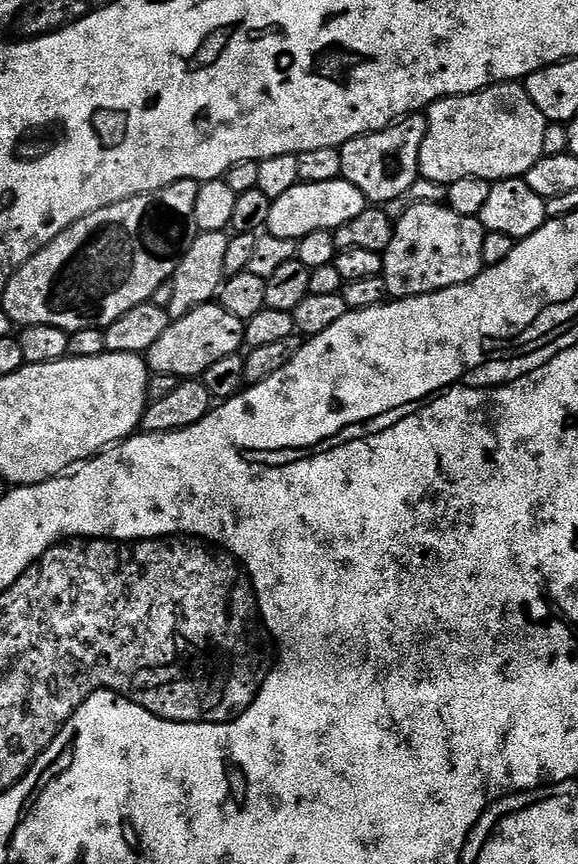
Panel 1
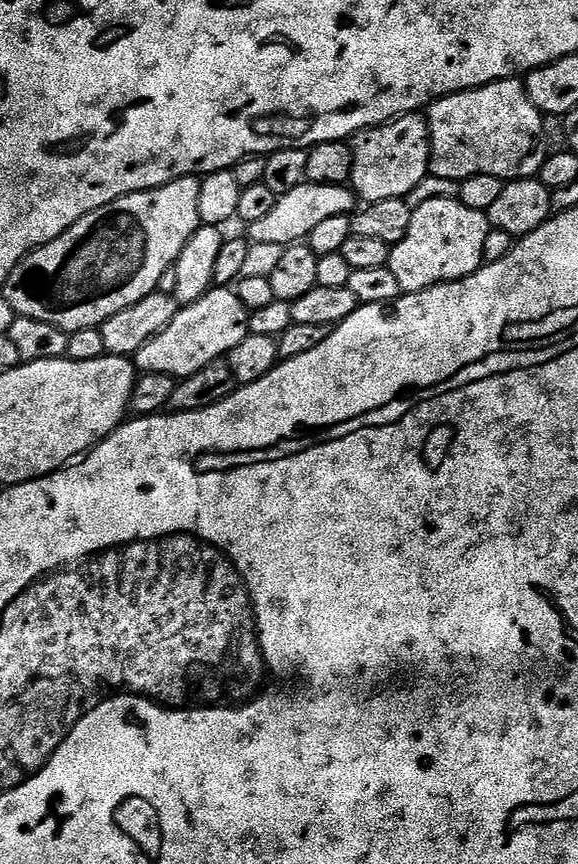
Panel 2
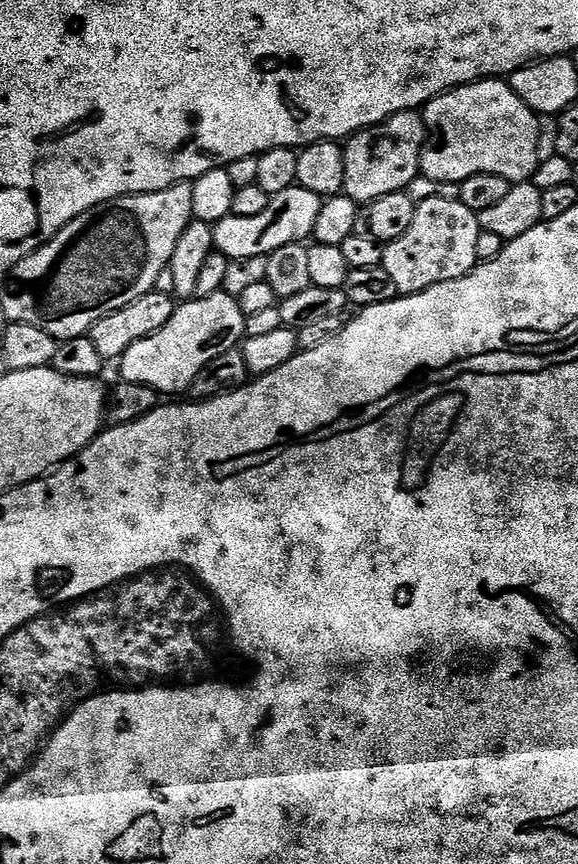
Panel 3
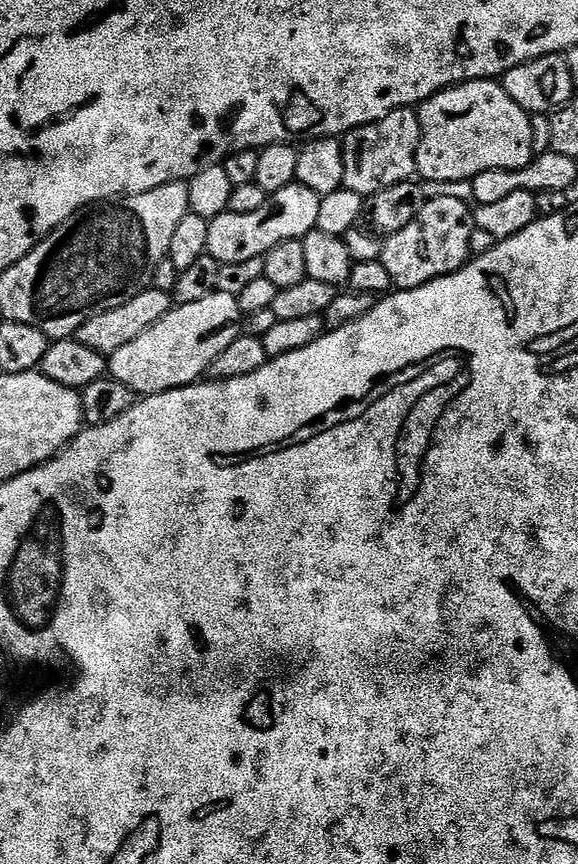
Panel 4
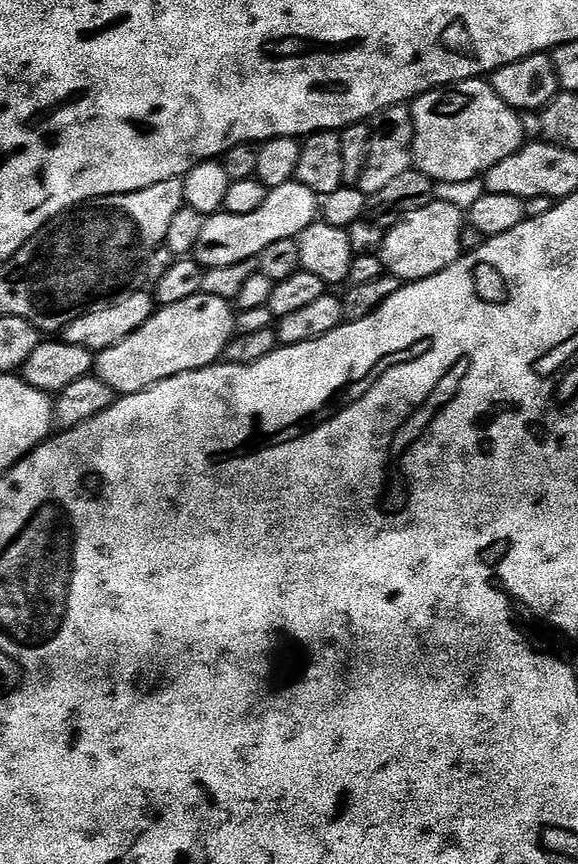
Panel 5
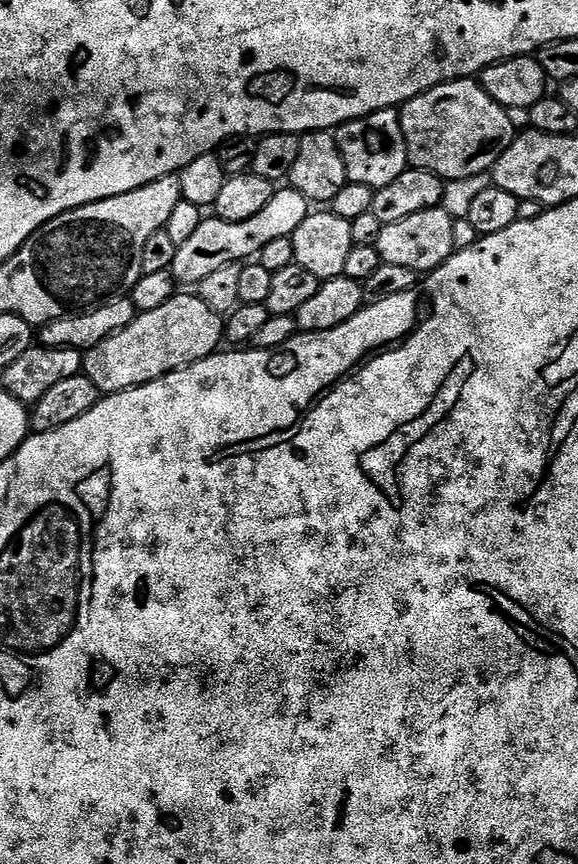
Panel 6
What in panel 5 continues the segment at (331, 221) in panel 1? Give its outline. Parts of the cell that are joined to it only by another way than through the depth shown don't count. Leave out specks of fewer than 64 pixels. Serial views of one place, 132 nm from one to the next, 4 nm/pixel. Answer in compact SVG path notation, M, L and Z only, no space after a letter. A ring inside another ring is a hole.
M293 182L271 189L266 202L262 202L254 214L230 214L221 210L205 219L194 259L205 270L256 260L266 246L271 246L273 242L297 239L311 224L317 223L320 205L321 201L314 190L310 190L310 186Z

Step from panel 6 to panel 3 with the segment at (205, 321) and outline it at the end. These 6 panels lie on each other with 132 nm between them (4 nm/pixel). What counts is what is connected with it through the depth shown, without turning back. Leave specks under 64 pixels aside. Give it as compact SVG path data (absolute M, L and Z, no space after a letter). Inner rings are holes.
M223 290L181 303L162 330L150 334L150 338L142 338L142 342L134 342L134 346L120 357L119 379L150 386L168 398L175 397L172 396L175 392L187 393L209 362L245 339L245 319L239 299Z

